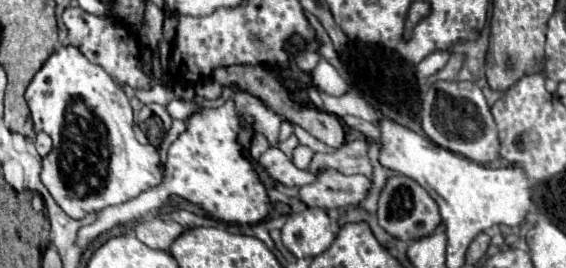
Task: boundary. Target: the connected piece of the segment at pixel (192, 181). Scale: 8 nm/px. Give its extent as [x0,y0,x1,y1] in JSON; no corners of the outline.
[77,99,270,250]

